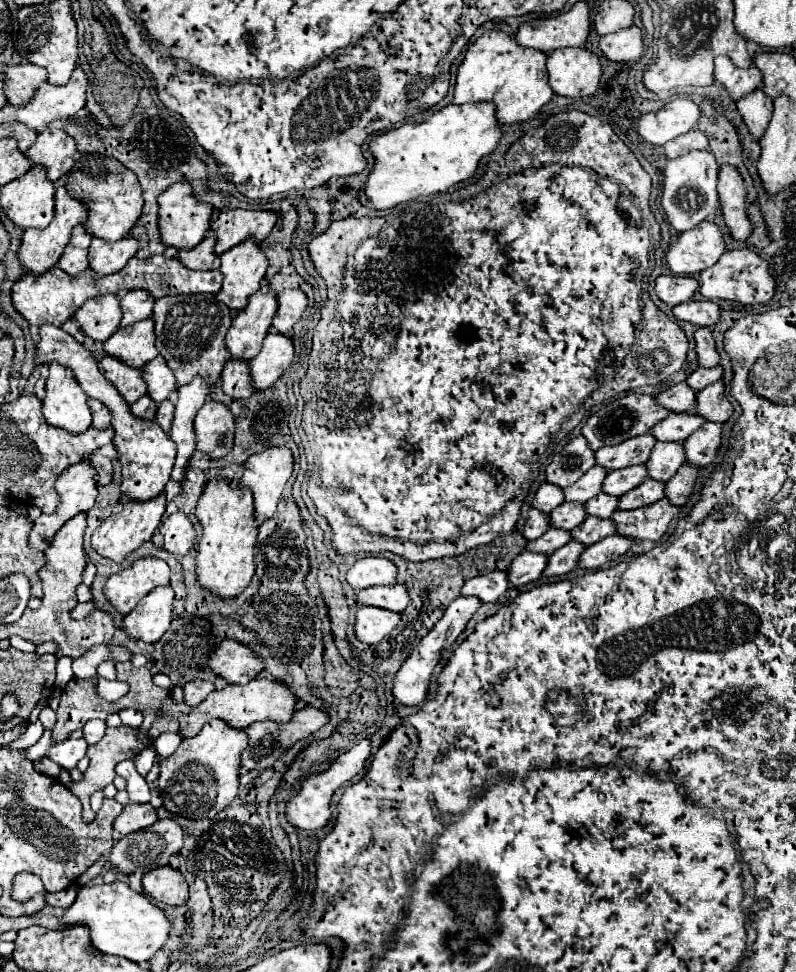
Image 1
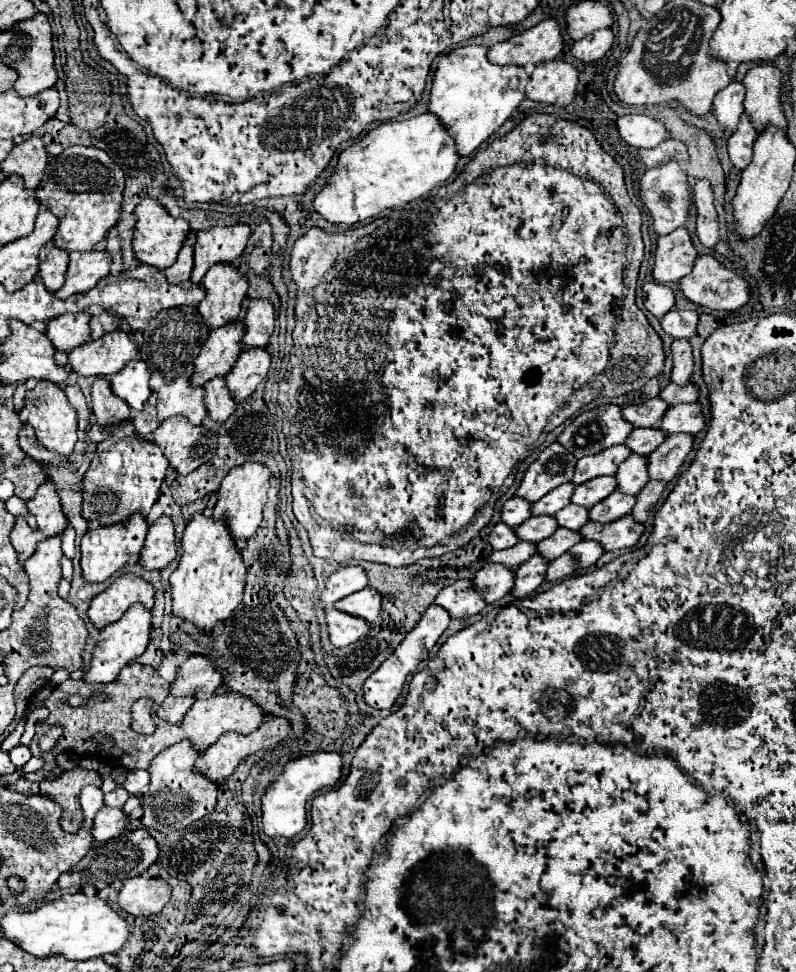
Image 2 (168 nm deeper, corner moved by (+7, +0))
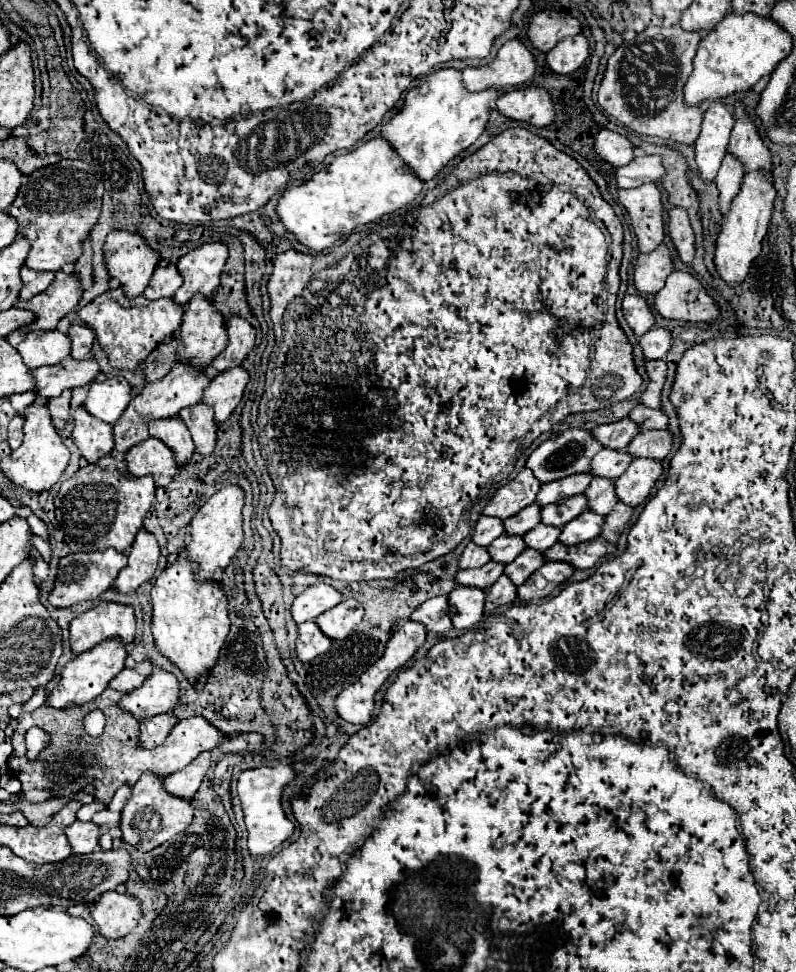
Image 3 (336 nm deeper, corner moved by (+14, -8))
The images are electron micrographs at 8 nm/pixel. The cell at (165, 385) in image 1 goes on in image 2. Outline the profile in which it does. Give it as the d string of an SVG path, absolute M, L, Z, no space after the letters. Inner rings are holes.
M131 360L121 372L111 378L111 388L129 404L129 408L141 412L145 400L151 396L149 368L143 360Z

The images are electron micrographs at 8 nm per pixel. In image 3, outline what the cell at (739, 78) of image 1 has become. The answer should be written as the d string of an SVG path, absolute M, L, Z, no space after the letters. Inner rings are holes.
M722 102L712 104L704 112L702 130L694 144L694 150L696 150L698 176L706 184L714 182L714 176L726 154L726 144L728 144L732 128L734 128L734 116Z

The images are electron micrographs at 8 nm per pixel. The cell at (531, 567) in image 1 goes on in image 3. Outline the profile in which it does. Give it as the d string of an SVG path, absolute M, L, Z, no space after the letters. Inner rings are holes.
M456 586L448 594L452 628L456 628L456 630L468 630L468 628L472 628L482 618L484 598L486 598L486 592L480 590L480 588Z

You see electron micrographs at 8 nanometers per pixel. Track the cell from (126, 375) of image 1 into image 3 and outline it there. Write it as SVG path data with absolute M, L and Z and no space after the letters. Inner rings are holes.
M76 408L76 412L72 412L72 422L72 442L78 446L86 462L98 462L102 456L108 456L112 452L114 440L110 424L100 424L100 420L94 420L94 416L86 416L82 408Z

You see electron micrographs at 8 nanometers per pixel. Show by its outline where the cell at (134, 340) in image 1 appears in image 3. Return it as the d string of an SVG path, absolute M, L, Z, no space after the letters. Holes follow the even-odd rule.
M64 358L60 364L46 366L46 368L36 368L34 370L34 380L36 380L36 396L38 398L54 398L66 388L78 388L84 384L90 384L100 376L100 368L96 360L70 360Z

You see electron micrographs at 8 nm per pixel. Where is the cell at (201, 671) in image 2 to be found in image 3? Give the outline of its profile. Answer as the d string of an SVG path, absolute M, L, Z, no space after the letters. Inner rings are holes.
M158 670L152 672L142 686L124 694L118 708L130 712L136 718L152 718L156 714L166 714L174 708L180 688L174 674Z

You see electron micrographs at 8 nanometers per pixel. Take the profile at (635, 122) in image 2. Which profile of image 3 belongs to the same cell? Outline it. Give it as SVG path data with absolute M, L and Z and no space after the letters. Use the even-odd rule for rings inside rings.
M604 128L594 138L594 150L604 162L616 168L628 164L634 158L634 146L630 144L630 140L624 138L622 134L616 134Z

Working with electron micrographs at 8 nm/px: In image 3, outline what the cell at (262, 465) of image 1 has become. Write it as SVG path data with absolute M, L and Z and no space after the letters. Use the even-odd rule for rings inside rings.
M226 486L216 492L190 520L190 542L186 546L188 560L198 564L196 580L206 582L212 580L216 570L222 570L230 564L232 556L242 544L242 506L244 506L244 492L240 486Z

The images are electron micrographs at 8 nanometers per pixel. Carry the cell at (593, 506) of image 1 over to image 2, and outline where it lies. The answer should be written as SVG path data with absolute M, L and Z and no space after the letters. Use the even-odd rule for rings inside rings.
M569 504L561 512L557 512L555 518L557 518L559 526L579 530L585 522L589 522L589 508L579 506L579 504Z

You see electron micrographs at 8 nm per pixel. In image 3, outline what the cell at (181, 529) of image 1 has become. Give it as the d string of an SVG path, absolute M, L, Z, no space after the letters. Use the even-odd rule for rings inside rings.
M140 530L128 550L126 568L114 580L114 590L120 594L130 594L138 590L144 582L148 582L154 576L158 558L160 558L160 550L156 538L150 532Z

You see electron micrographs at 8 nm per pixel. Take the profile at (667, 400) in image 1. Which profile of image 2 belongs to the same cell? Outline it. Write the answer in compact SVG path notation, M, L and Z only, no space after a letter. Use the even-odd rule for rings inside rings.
M655 396L651 400L645 400L643 404L627 406L625 420L629 420L635 428L657 428L667 410L669 410L669 404L663 398Z

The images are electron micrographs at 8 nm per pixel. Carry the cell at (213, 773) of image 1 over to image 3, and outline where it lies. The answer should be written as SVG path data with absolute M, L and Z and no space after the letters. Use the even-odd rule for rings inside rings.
M140 776L140 780L132 786L132 794L126 800L122 814L120 814L120 830L122 840L130 846L134 846L140 852L148 852L160 844L164 844L168 838L182 832L194 816L194 808L190 800L174 798L168 792L162 792L162 776Z

